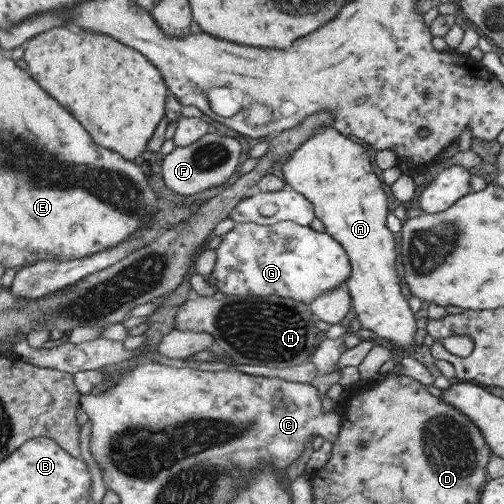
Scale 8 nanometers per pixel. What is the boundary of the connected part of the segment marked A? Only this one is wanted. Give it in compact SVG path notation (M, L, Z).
M334 125L323 126L282 160L280 171L284 183L299 192L313 206L314 216L323 223L325 233L343 248L349 260L349 276L343 286L350 296L350 305L361 328L388 340L393 349L401 352L416 345L413 341L416 330L414 303L407 302L401 294L395 269L394 234L386 227L387 196L369 164L365 148L339 134Z

